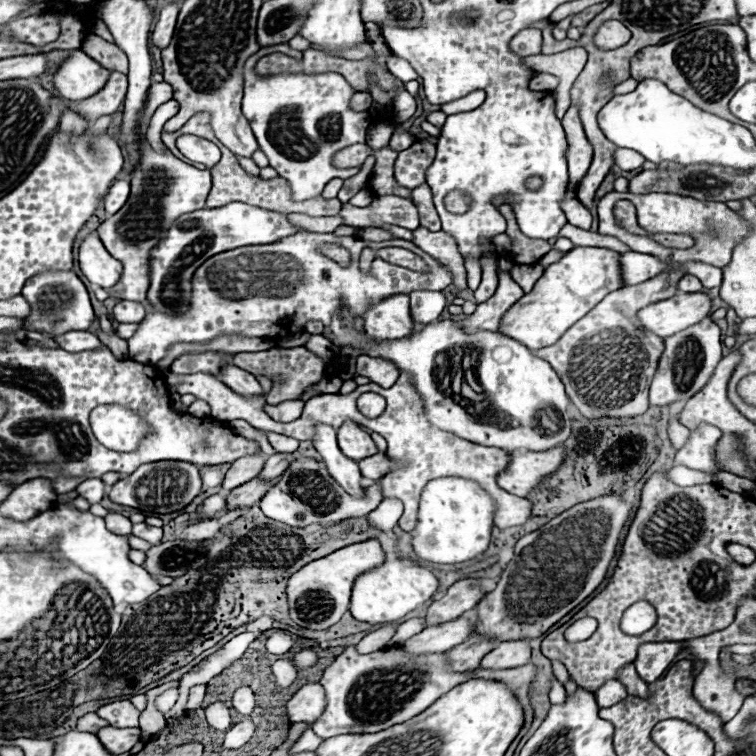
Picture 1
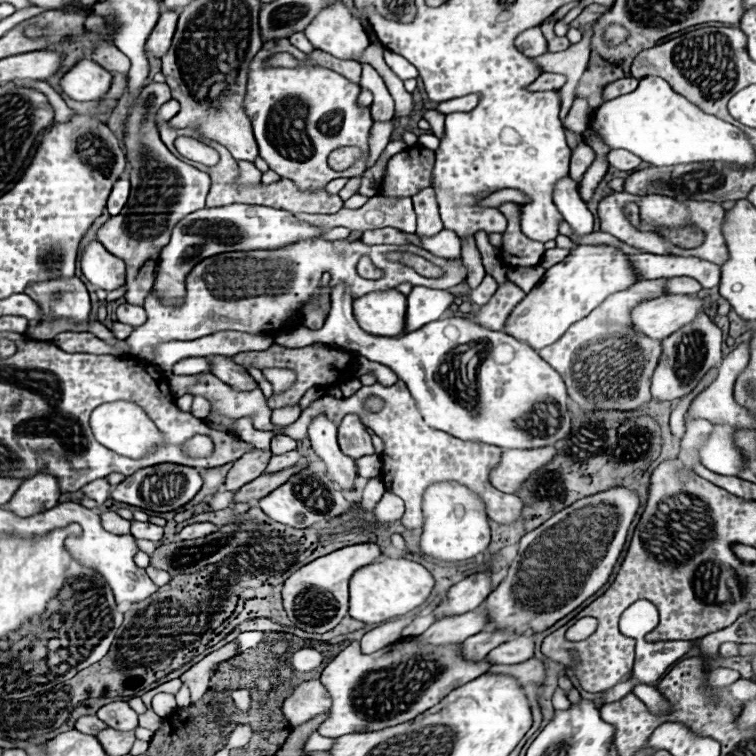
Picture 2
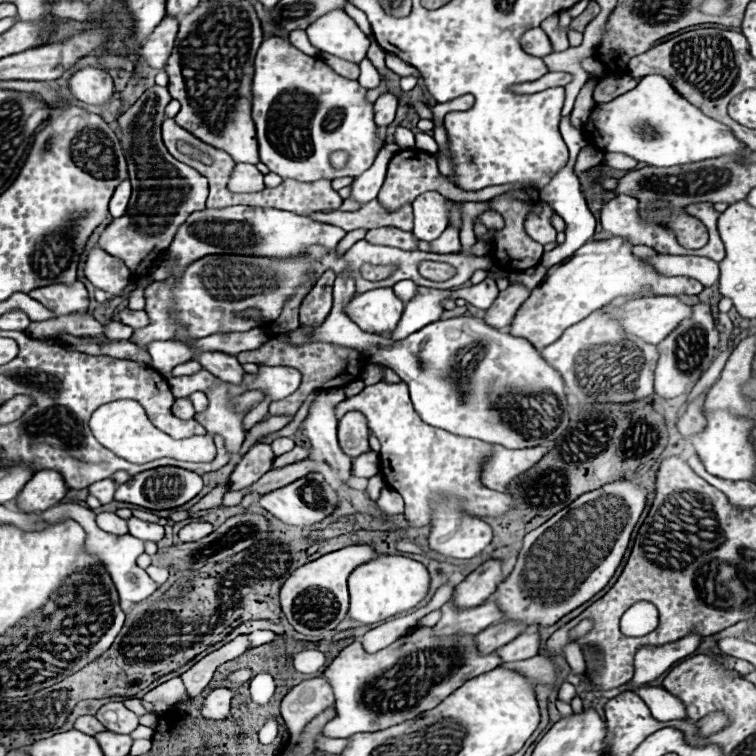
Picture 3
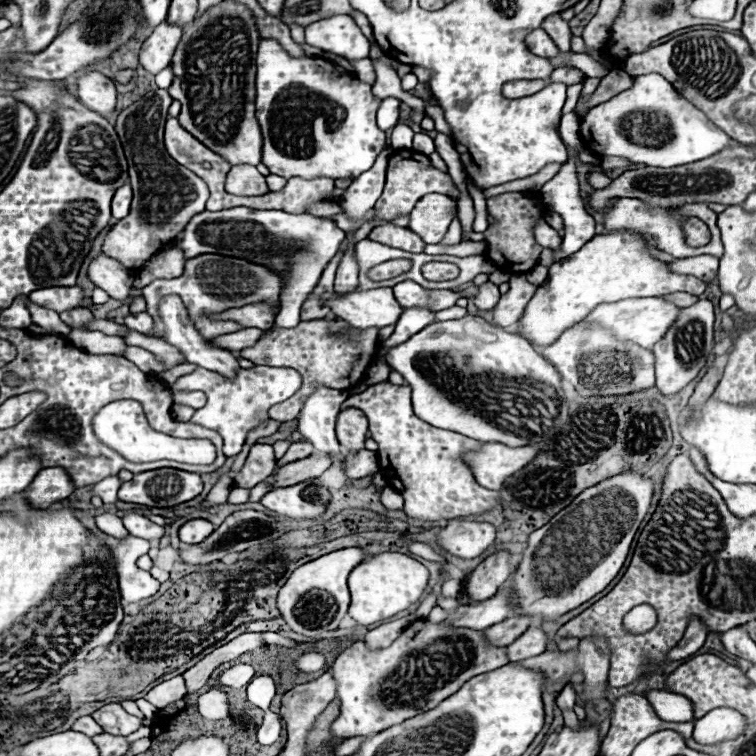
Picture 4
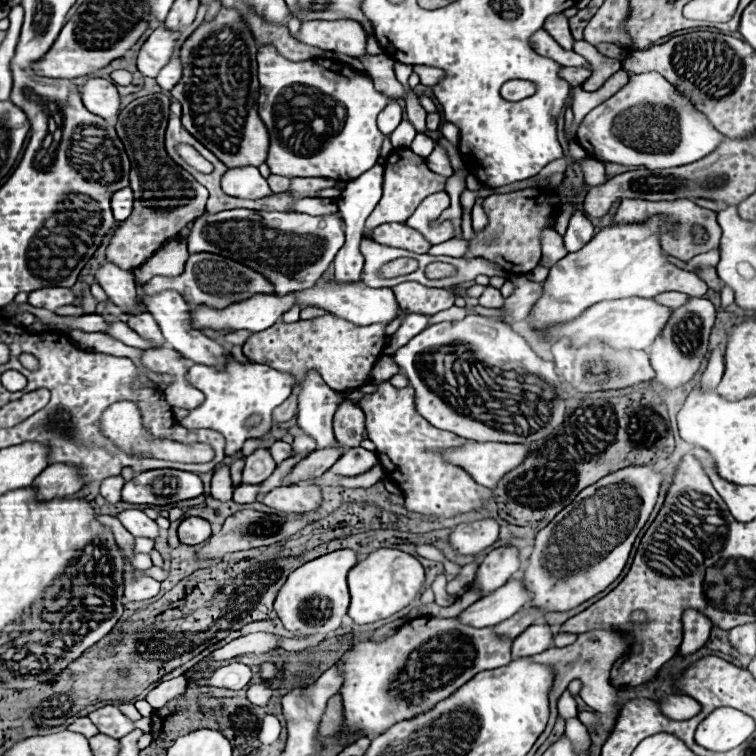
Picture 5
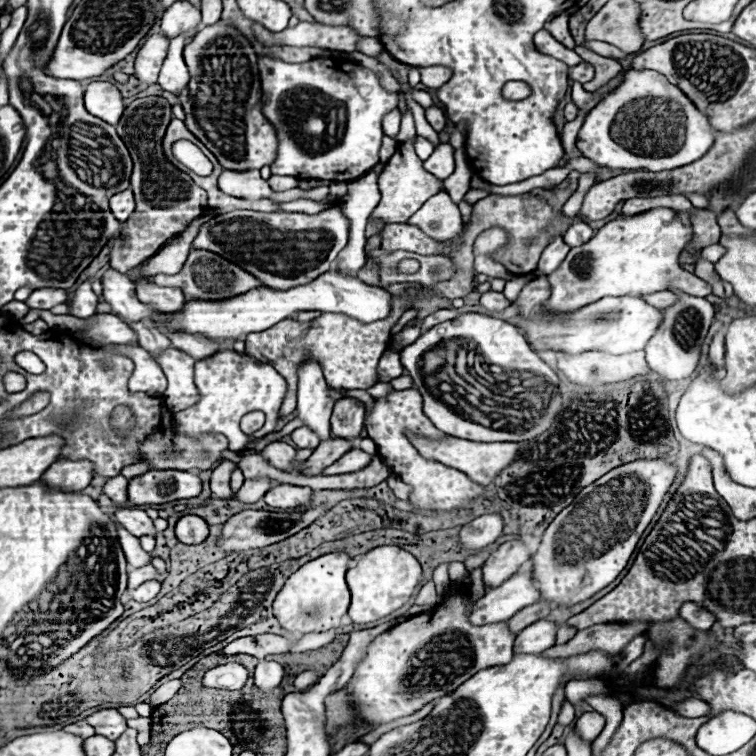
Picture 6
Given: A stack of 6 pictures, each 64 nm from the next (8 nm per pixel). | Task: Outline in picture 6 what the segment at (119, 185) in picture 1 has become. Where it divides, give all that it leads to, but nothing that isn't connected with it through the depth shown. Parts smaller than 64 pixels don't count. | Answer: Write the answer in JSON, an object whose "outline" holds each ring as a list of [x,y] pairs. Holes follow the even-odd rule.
{"outline":[[[132,190],[126,192],[118,192],[110,198],[110,210],[114,212],[114,216],[120,222],[126,222],[130,218],[130,214],[134,212],[134,194]]]}

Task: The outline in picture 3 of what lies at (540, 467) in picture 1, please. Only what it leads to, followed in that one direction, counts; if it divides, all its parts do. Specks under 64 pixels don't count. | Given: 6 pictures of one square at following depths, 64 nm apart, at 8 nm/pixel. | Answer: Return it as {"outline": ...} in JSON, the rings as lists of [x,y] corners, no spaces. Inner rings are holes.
{"outline":[[[492,446],[492,454],[484,460],[480,480],[484,486],[506,492],[506,486],[510,484],[512,478],[518,474],[526,472],[532,468],[542,456],[548,452],[544,446],[532,446],[532,448],[520,448],[520,450],[510,450],[504,446]]]}

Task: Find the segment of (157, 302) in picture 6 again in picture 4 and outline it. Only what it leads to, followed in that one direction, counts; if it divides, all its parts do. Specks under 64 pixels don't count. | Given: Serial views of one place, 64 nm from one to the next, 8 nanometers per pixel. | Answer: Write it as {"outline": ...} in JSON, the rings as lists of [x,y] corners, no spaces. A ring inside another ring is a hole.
{"outline":[[[164,296],[158,304],[158,316],[160,316],[160,320],[164,322],[164,328],[166,328],[166,342],[176,346],[186,356],[186,362],[208,368],[212,372],[218,372],[218,374],[226,376],[226,378],[234,378],[236,368],[238,368],[238,360],[232,356],[232,352],[226,352],[224,348],[214,348],[208,340],[198,336],[198,330],[188,320],[188,312],[186,312],[186,306],[182,304],[180,296]]]}

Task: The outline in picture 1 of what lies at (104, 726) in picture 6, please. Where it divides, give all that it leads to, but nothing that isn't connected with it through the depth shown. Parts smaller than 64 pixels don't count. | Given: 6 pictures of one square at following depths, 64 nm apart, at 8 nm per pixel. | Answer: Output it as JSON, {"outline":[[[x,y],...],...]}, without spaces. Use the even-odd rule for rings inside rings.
{"outline":[[[130,700],[106,704],[106,706],[98,708],[96,714],[102,716],[104,720],[108,720],[108,724],[114,728],[136,728],[138,716],[140,716],[140,712],[130,704]]]}

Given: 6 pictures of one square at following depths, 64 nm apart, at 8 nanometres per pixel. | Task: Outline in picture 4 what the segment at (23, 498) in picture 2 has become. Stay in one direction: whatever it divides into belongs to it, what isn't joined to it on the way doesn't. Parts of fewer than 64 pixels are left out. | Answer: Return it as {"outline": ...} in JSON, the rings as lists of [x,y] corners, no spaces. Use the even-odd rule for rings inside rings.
{"outline":[[[42,468],[32,484],[26,490],[28,502],[34,504],[34,508],[48,508],[54,502],[60,502],[68,498],[76,490],[72,478],[66,474],[64,468]]]}

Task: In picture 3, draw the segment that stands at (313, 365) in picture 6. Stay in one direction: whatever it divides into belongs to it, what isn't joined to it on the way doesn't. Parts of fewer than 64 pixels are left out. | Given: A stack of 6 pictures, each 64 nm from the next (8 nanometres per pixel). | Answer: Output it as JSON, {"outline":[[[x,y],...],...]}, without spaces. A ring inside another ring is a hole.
{"outline":[[[344,388],[334,390],[322,390],[316,394],[316,398],[310,402],[308,416],[304,420],[304,436],[308,436],[312,450],[320,454],[332,468],[336,468],[344,482],[350,480],[352,470],[352,458],[346,456],[336,440],[336,404],[346,400]]]}

